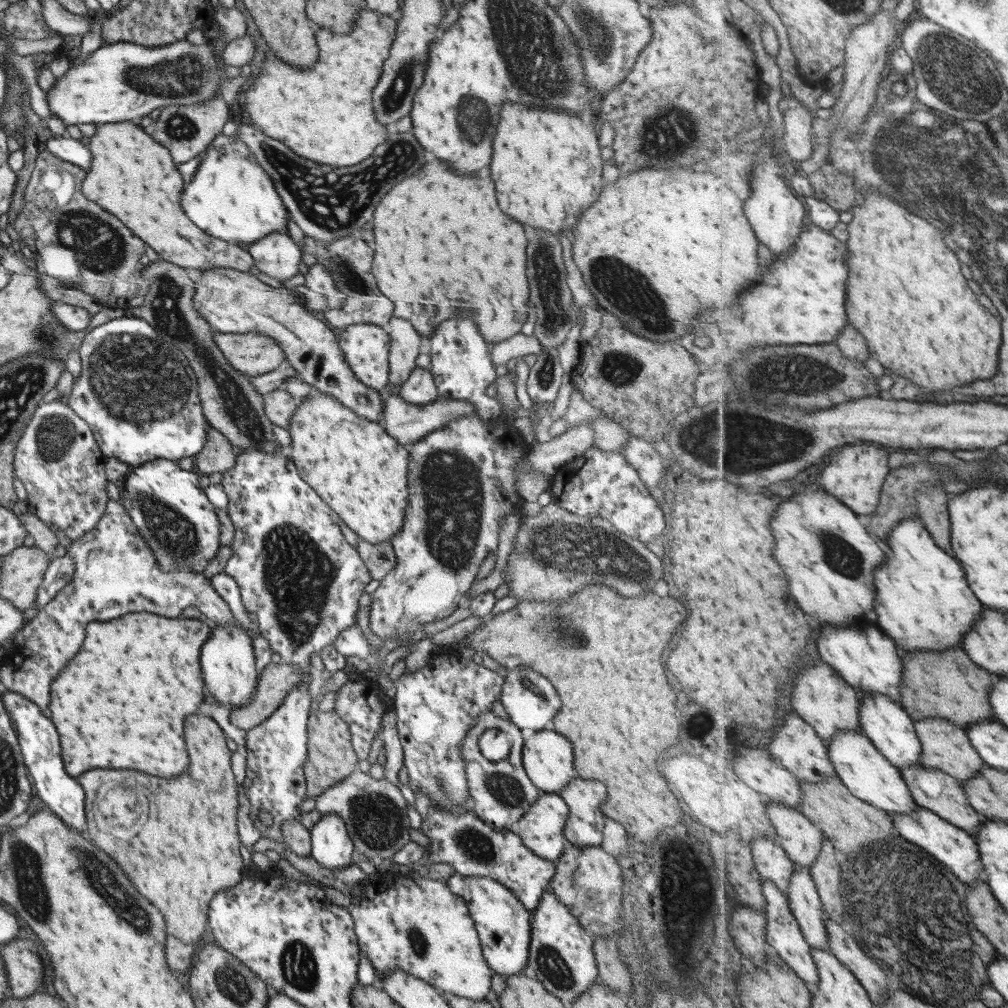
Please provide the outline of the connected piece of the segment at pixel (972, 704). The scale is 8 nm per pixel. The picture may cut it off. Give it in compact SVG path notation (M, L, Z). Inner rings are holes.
M947 650L945 654L913 654L901 652L903 682L901 682L902 706L914 720L921 718L945 718L967 729L975 722L997 720L989 690L996 677L981 666L973 664L965 650Z

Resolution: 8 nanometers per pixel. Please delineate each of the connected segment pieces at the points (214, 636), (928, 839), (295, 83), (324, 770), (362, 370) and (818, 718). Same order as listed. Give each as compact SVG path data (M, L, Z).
M213 624L213 628L210 628L212 632L209 639L199 650L199 666L203 672L205 688L217 703L225 707L239 708L251 700L257 684L258 672L253 664L253 649L249 636L243 633L241 628L220 625Z
M920 805L919 810L913 812L913 814L895 814L892 818L899 836L905 837L909 842L913 842L913 844L925 848L927 852L931 852L939 862L949 867L953 874L960 878L961 882L969 885L975 884L979 880L987 881L979 845L977 845L976 838L970 835L968 831L955 826L945 818L941 818L939 814L935 814L932 810Z
M365 8L358 13L358 18L352 27L352 32L349 34L329 34L329 32L325 32L325 30L315 30L315 38L317 38L316 46L319 48L319 60L317 60L317 64L315 64L311 70L307 70L307 72L305 72L305 70L293 70L293 68L289 68L289 66L277 62L277 58L273 58L273 55L271 55L269 51L266 52L267 55L262 58L262 64L259 68L259 77L253 79L253 84L243 93L245 98L244 110L246 110L250 116L250 124L253 124L265 136L287 146L294 154L297 154L297 156L306 158L317 164L343 168L343 166L353 166L353 164L357 164L357 162L369 158L378 145L386 142L385 138L387 138L387 134L394 131L392 127L385 126L375 119L373 107L371 107L371 98L369 98L369 96L371 96L371 90L373 90L379 81L382 72L381 67L395 39L395 28L396 16L389 17L387 15L381 15Z
M317 709L309 713L306 722L306 749L307 760L303 762L306 798L313 799L319 796L329 786L349 777L357 768L357 755L351 747L349 727L333 709L326 712Z
M375 324L347 325L338 336L343 360L361 384L377 392L388 383L389 337Z
M819 660L813 668L801 670L793 692L793 708L820 734L826 742L837 738L841 732L863 733L861 726L861 693L853 688L835 668Z

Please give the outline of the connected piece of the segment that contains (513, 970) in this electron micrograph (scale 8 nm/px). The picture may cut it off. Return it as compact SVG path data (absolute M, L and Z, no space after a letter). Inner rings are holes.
M453 873L446 880L448 889L463 899L478 934L481 952L492 973L515 975L528 973L529 920L531 913L501 883L485 876Z

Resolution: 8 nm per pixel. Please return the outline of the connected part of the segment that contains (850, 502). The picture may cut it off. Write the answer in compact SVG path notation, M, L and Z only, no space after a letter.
M869 441L843 446L842 450L833 457L822 472L821 488L850 510L858 514L873 515L883 502L884 485L891 475L889 453L879 449Z

